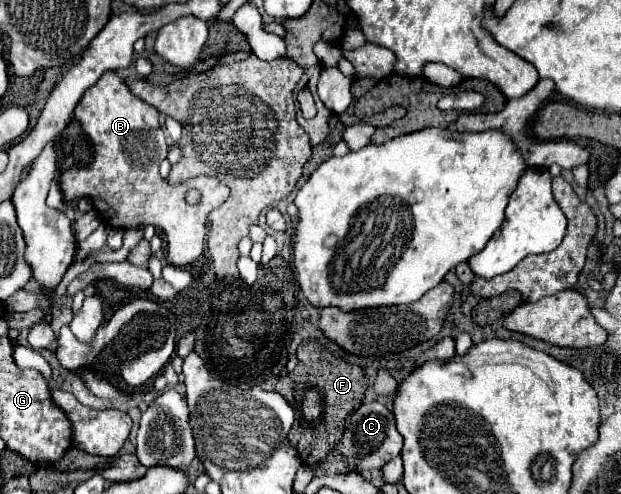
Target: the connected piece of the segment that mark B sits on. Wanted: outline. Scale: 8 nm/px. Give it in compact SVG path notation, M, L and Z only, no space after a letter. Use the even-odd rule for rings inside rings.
M105 73L93 87L85 91L75 107L77 121L95 145L95 159L87 169L69 169L59 177L59 185L67 201L89 195L93 197L95 209L105 217L105 205L109 205L115 215L109 219L113 227L131 229L153 225L167 233L167 259L175 267L185 267L197 261L205 247L207 235L207 213L211 203L205 199L201 205L189 205L183 193L191 189L203 191L207 185L225 187L221 181L187 181L185 185L171 187L159 175L159 163L165 159L167 139L161 131L159 113L155 107L137 99L125 81L117 73ZM151 151L151 153L149 153Z

